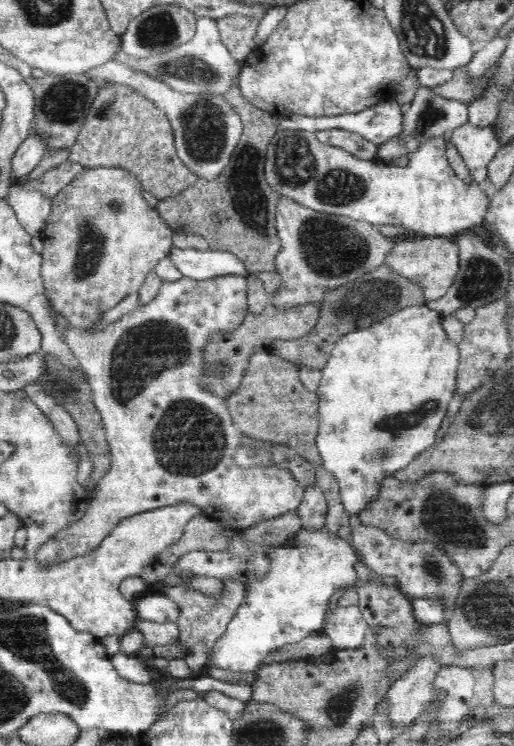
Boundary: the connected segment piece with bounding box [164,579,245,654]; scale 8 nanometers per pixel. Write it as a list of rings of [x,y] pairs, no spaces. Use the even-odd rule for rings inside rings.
[[[224,579],[223,583],[224,588],[218,596],[207,595],[191,588],[190,590],[183,590],[178,587],[164,587],[164,595],[175,600],[179,606],[177,618],[178,640],[184,648],[187,648],[187,651],[194,649],[196,646],[202,646],[208,654],[212,650],[214,642],[224,634],[227,624],[231,621],[236,609],[241,605],[245,593],[245,584],[234,579]]]

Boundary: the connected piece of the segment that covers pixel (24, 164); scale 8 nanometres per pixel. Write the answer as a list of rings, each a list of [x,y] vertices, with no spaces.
[[[31,132],[12,158],[12,178],[19,181],[20,178],[30,175],[46,154],[48,152],[42,135]]]

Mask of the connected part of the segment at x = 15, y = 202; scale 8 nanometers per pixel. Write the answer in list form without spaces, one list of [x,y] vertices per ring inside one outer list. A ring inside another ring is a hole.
[[[19,183],[10,188],[6,202],[14,209],[18,222],[34,236],[43,236],[44,226],[51,213],[52,198],[37,190],[26,190]]]

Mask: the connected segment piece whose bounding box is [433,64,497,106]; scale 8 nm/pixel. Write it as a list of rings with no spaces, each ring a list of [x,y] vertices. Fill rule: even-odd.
[[[494,64],[492,68],[488,68],[484,72],[484,76],[480,76],[480,78],[469,78],[465,73],[467,71],[465,67],[456,68],[453,71],[452,78],[448,82],[436,86],[433,89],[434,93],[438,93],[438,95],[446,99],[454,99],[466,103],[466,106],[468,106],[472,99],[481,95],[481,92],[487,87],[496,69],[497,64]]]

